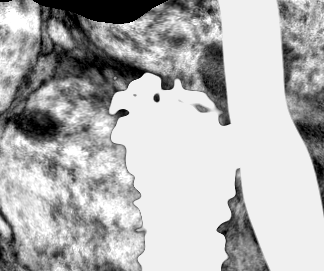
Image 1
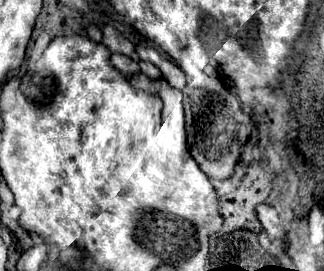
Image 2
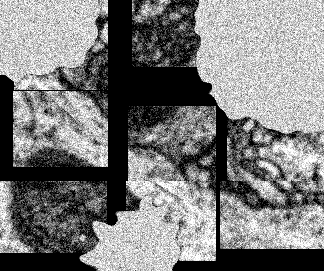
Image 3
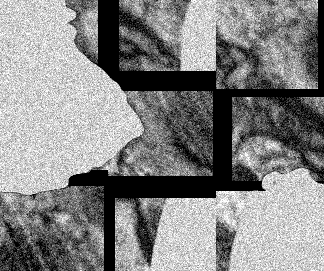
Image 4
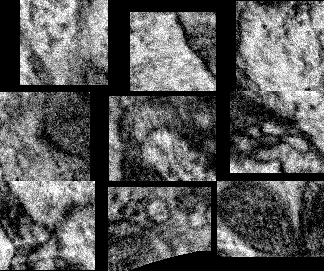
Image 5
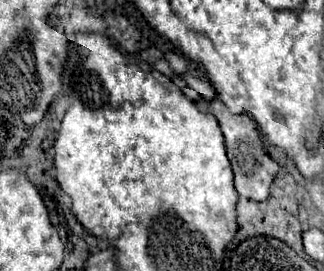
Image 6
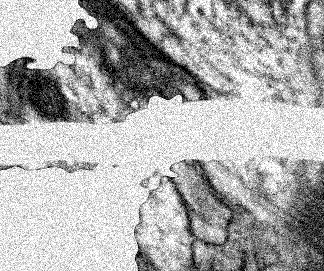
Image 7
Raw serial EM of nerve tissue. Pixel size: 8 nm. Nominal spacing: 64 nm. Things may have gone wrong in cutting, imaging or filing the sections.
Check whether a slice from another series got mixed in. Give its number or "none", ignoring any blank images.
3

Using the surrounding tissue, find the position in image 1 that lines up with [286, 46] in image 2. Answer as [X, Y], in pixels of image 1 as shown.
[308, 102]

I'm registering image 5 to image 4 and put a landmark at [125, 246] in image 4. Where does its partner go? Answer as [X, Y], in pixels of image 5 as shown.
[171, 54]

